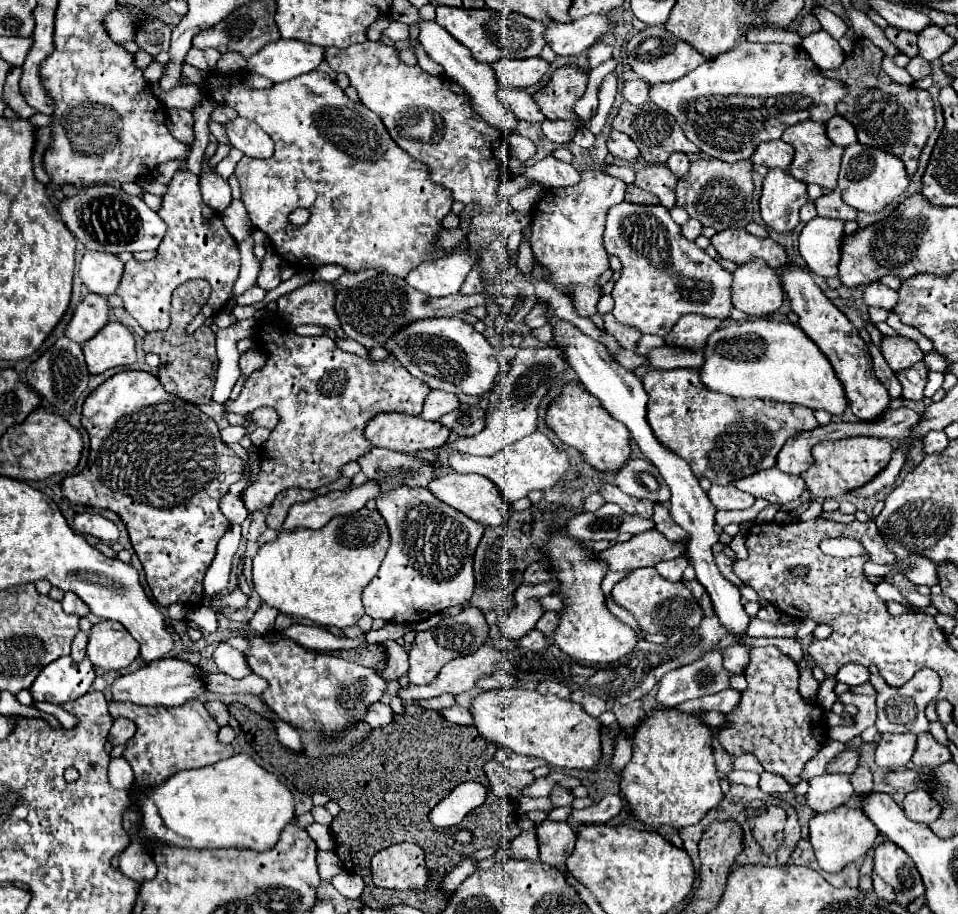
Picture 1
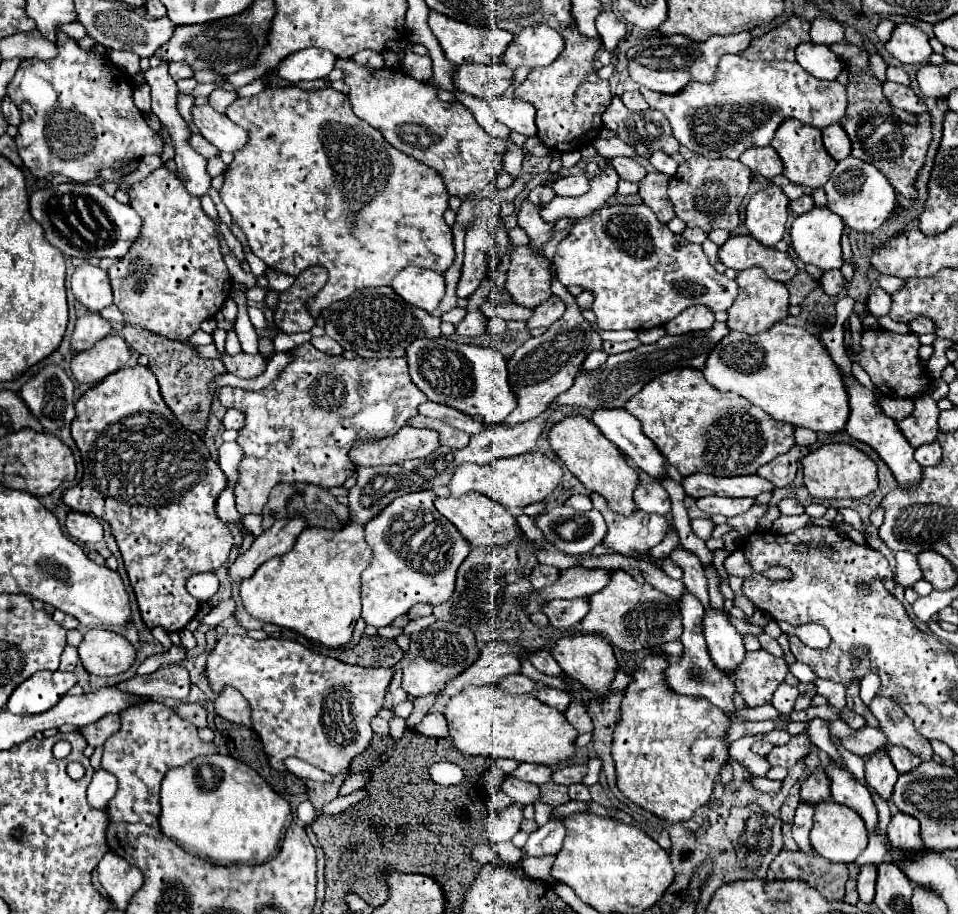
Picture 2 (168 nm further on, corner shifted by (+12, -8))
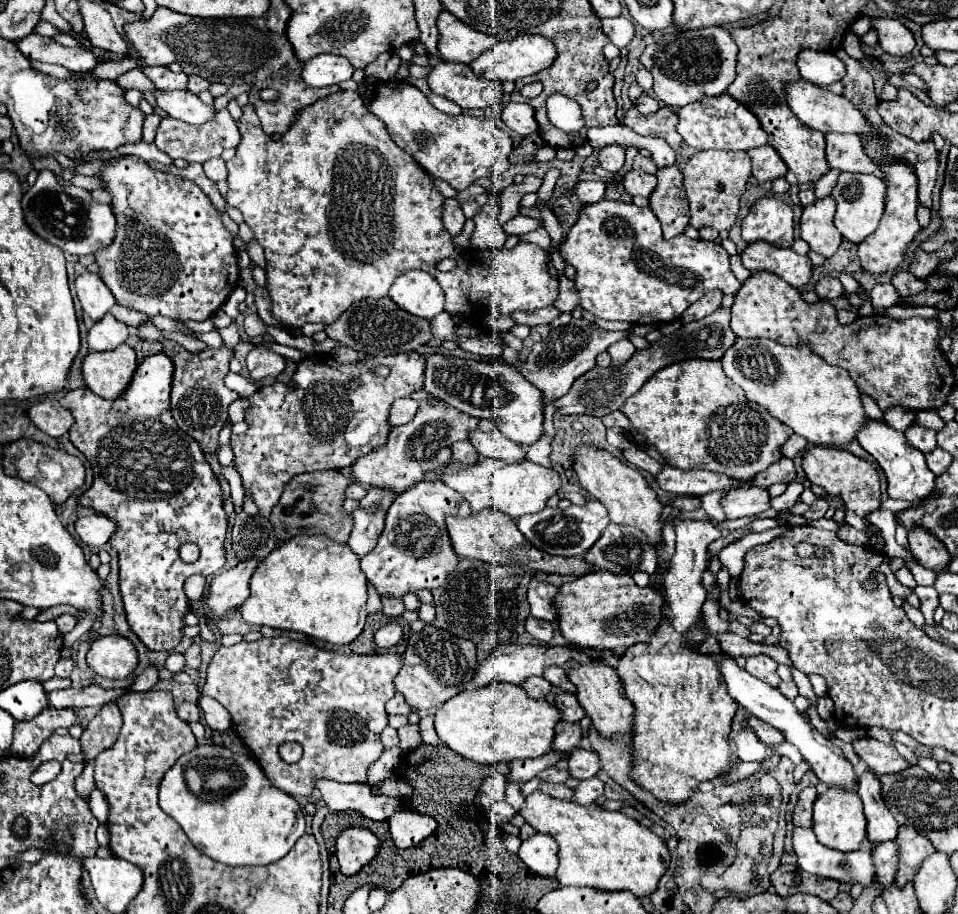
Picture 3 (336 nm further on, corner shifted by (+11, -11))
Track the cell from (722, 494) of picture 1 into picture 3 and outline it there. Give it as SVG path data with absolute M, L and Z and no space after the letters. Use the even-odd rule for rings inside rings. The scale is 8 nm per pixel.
M739 487L731 489L723 499L721 499L723 511L727 519L739 519L739 517L753 517L757 513L763 513L771 509L771 497L767 489L761 487Z

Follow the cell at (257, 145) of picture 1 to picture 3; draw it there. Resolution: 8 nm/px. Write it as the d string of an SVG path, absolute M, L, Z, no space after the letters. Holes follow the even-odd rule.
M155 89L155 101L157 105L169 115L169 117L175 117L175 119L181 119L185 123L191 123L191 125L201 125L201 123L207 123L215 109L205 105L195 93L191 91L181 91L181 89L175 89L175 91L163 91L163 89Z

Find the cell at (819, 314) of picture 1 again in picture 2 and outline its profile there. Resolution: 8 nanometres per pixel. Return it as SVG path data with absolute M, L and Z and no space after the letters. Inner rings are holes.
M844 374L844 384L848 388L848 404L850 404L850 416L846 422L846 432L852 438L872 446L880 454L880 458L888 464L888 468L892 470L892 474L896 476L900 486L906 486L906 488L914 486L922 476L922 466L914 460L914 448L904 440L898 424L884 414L876 394L872 390L868 390L866 386L862 386L854 376Z

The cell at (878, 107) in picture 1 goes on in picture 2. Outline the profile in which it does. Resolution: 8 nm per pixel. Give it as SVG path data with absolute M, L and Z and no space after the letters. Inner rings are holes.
M842 40L838 44L830 46L846 64L850 72L848 82L848 108L844 118L840 120L840 126L846 130L850 142L852 142L852 156L860 158L868 164L874 164L894 186L894 190L906 198L914 198L914 182L918 178L918 170L924 164L924 156L928 150L928 144L932 140L930 134L930 116L918 114L916 124L908 124L894 116L892 106L882 94L882 82L870 72L868 66L868 52L864 48L858 48L850 44L848 40Z

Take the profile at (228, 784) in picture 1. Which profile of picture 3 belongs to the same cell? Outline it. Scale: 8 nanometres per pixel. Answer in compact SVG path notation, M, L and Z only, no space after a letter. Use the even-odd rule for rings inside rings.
M201 743L177 759L161 781L159 805L181 825L195 849L225 865L269 865L285 857L305 833L299 803L273 787L255 759L213 743Z

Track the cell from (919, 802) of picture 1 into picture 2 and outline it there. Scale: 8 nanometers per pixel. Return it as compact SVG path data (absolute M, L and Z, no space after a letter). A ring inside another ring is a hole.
M900 810L896 814L892 814L890 824L888 824L888 836L896 848L902 848L906 852L922 850L918 832L920 832L920 824L916 818L912 818Z

